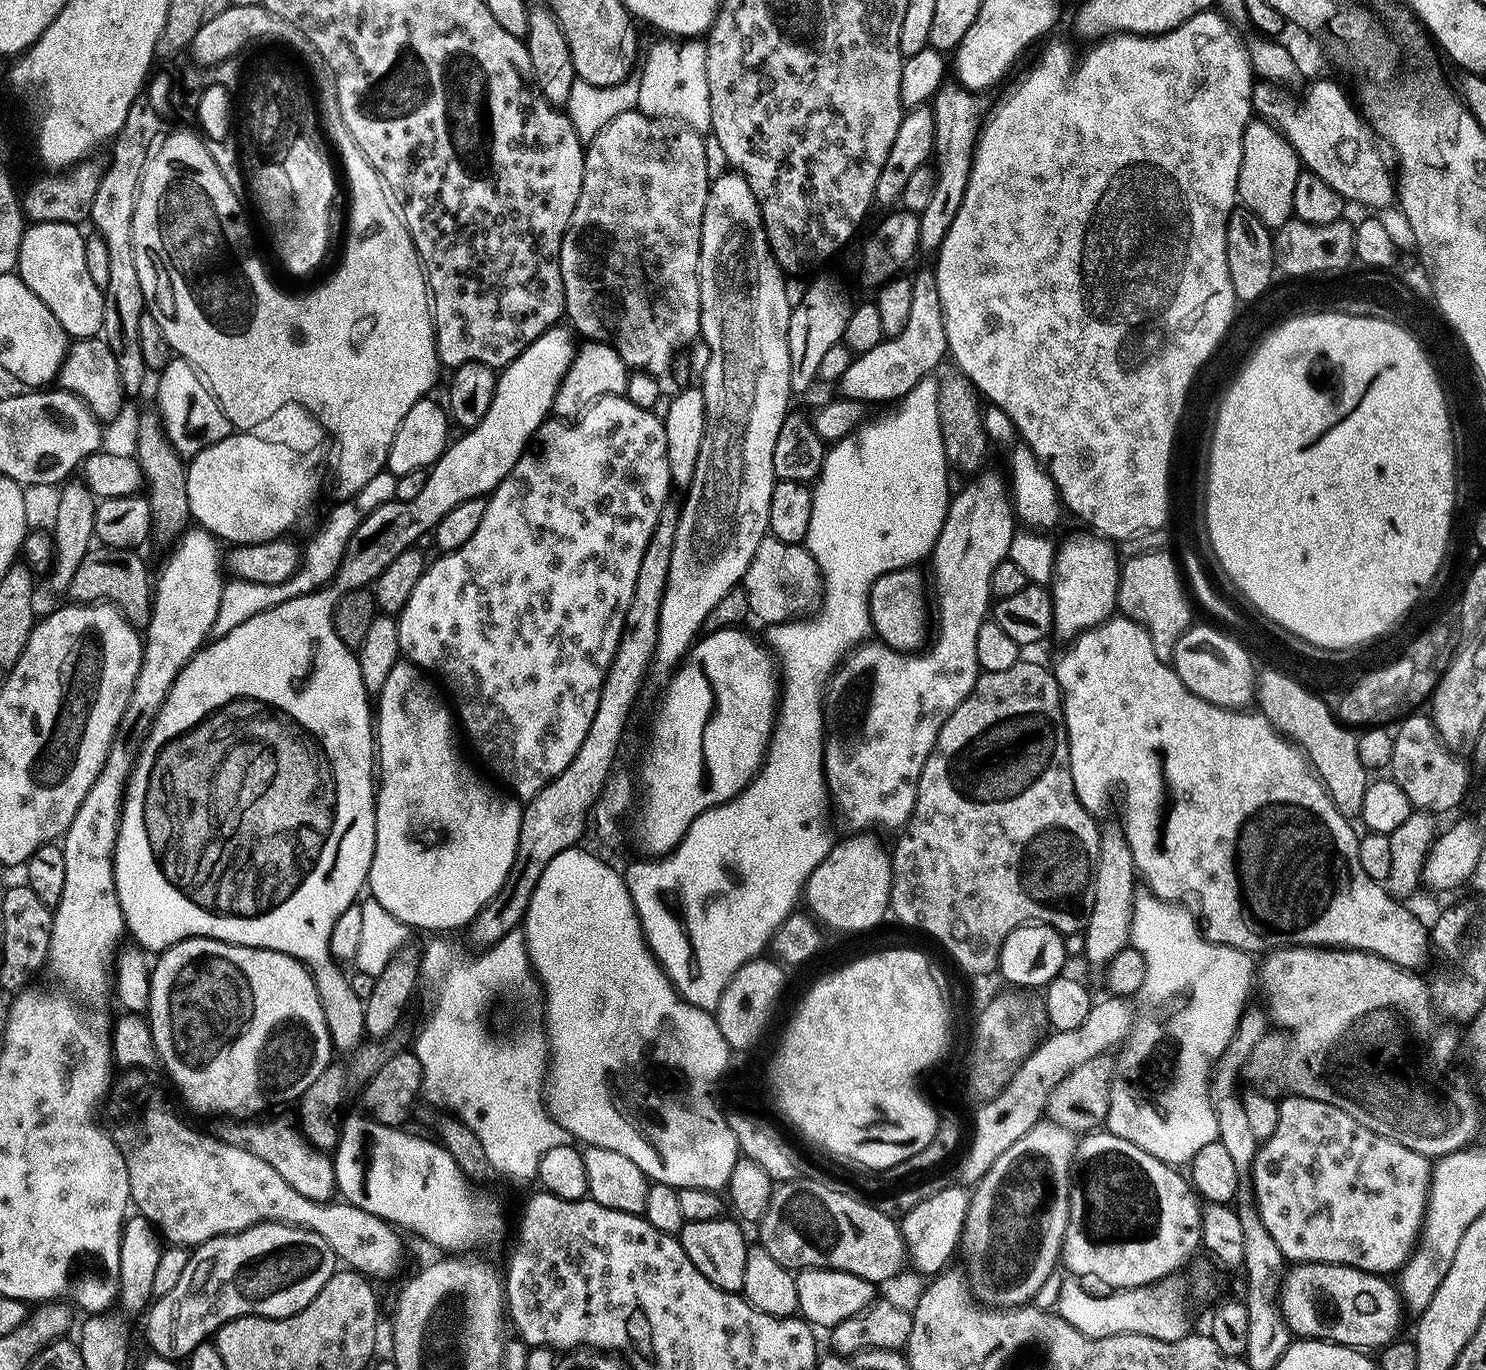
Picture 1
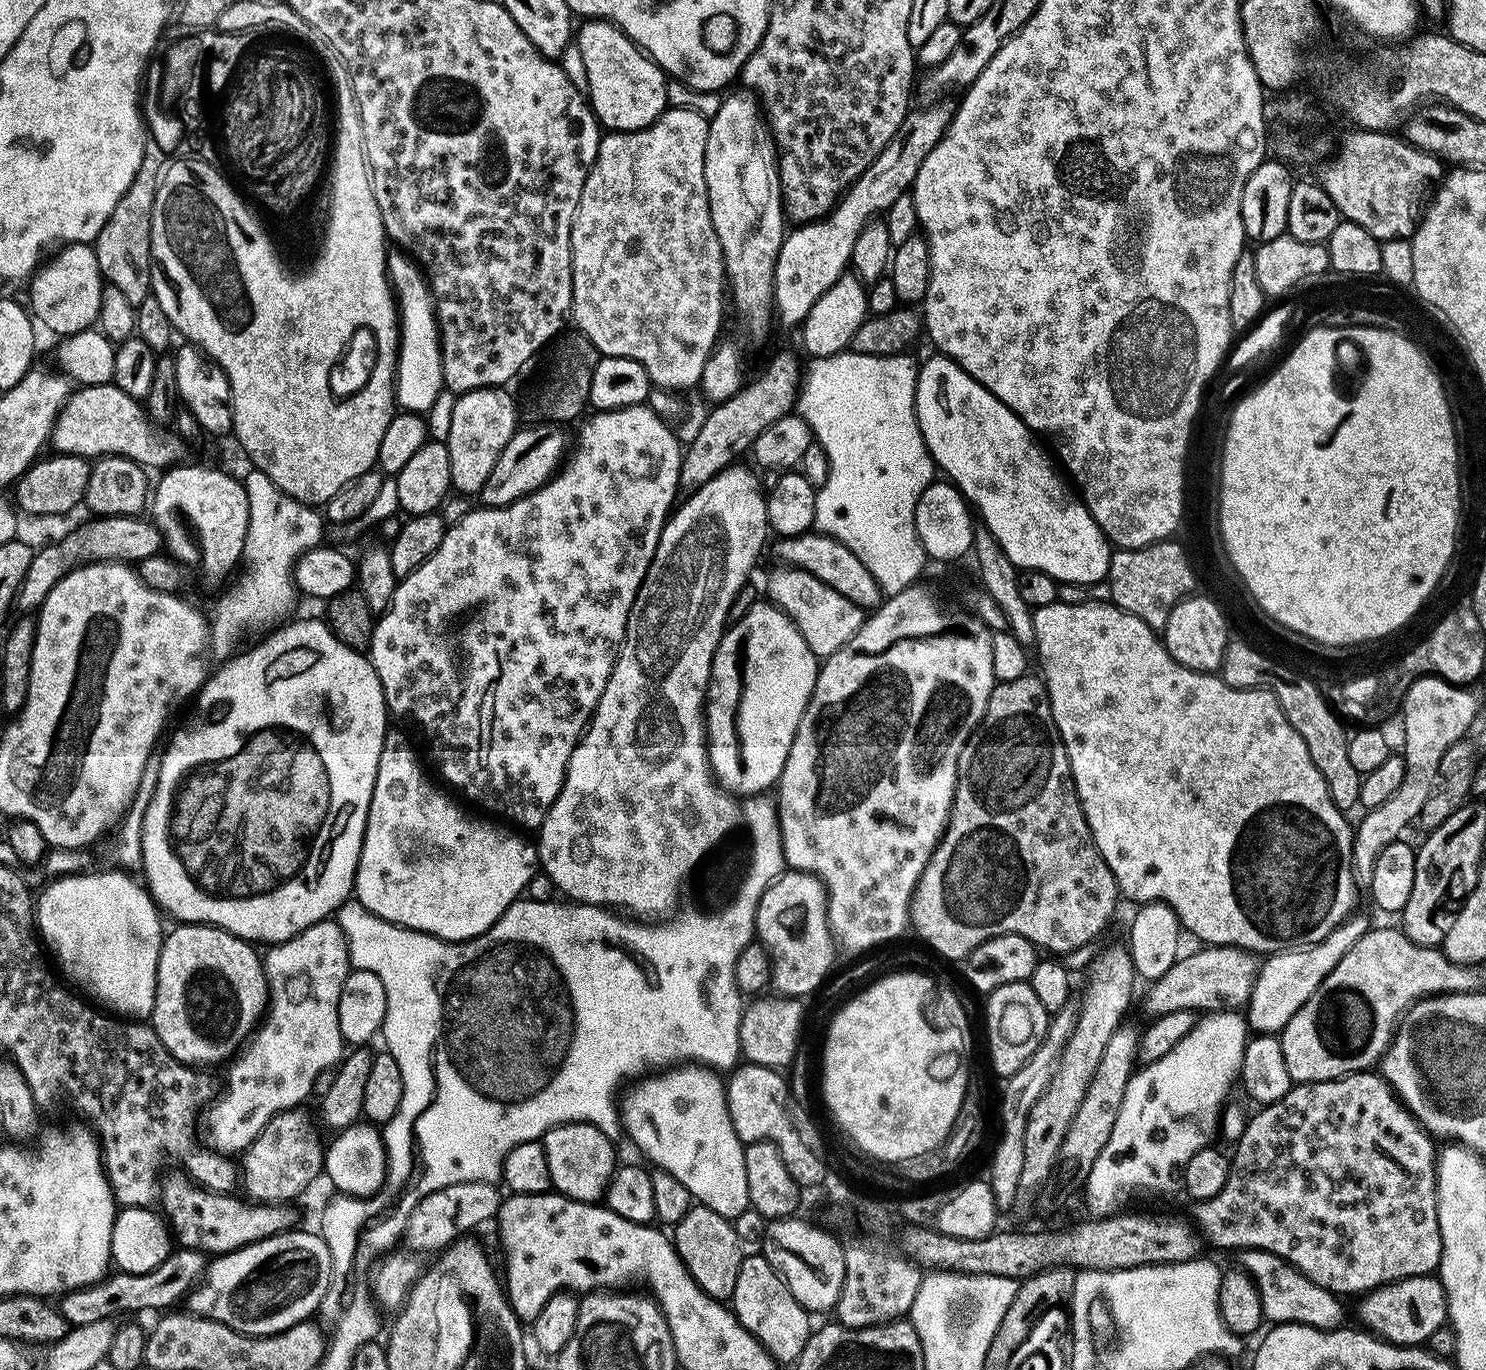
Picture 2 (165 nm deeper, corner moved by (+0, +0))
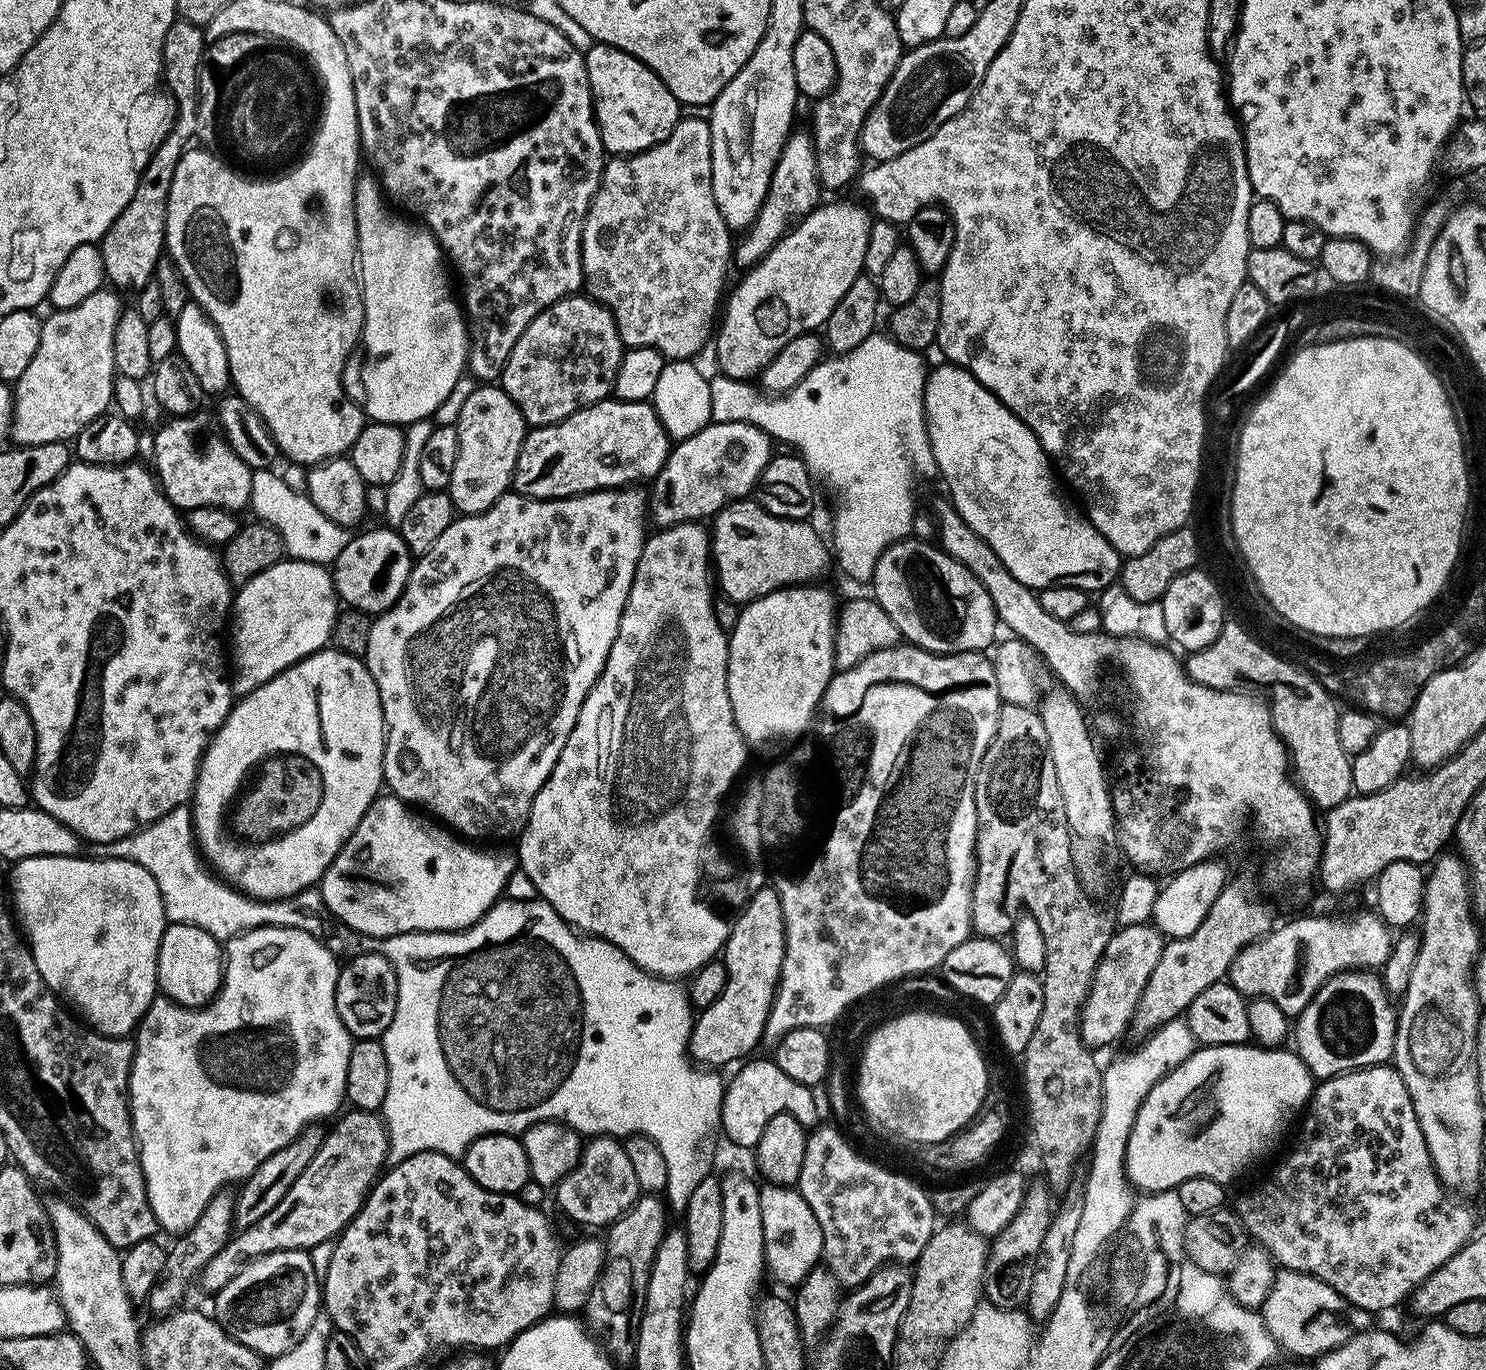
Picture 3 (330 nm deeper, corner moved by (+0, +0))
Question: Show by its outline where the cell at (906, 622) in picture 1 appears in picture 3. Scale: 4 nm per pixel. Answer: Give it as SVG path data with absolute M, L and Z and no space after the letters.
M745 498L733 500L721 512L717 512L710 524L710 539L712 542L712 559L714 561L714 576L718 588L725 597L735 600L743 606L753 600L762 598L780 588L793 586L808 586L816 580L831 565L834 560L830 544L816 533L816 528L808 520L784 520L767 512L755 499Z

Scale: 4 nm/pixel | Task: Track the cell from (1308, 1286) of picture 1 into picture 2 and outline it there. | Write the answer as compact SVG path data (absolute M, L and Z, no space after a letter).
M1435 1275L1411 1276L1383 1284L1373 1292L1359 1297L1360 1320L1367 1331L1389 1344L1420 1346L1439 1328L1445 1327L1448 1318L1448 1296Z

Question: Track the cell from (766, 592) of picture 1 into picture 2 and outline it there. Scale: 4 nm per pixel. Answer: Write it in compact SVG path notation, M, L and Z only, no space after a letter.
M791 566L776 567L780 568L774 569L768 576L767 599L783 610L794 626L798 626L802 638L806 638L806 646L810 646L815 656L827 658L842 650L842 646L846 646L846 642L850 642L850 638L854 638L864 624L865 609L850 602L850 598L838 594L838 590L826 586L826 582L814 578L814 574L806 570Z

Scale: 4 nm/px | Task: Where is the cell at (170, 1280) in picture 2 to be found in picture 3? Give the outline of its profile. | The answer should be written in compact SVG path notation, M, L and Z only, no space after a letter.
M346 1112L335 1121L337 1124L332 1129L325 1131L318 1154L314 1154L310 1166L298 1174L298 1182L286 1190L286 1198L282 1198L266 1218L258 1218L254 1226L239 1229L222 1250L206 1262L198 1284L209 1294L222 1291L249 1262L260 1256L282 1250L313 1250L319 1244L335 1241L348 1227L388 1160L388 1130L375 1112Z

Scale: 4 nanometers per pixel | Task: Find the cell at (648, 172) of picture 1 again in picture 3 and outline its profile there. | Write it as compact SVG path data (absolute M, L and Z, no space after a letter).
M681 118L674 126L670 138L658 142L652 148L647 148L645 152L635 152L633 156L623 158L612 158L605 163L596 196L592 200L592 205L588 207L588 216L584 219L584 229L580 239L580 257L584 271L583 291L598 303L605 304L612 312L614 322L618 326L620 341L623 342L625 349L653 348L662 353L665 361L692 360L703 350L707 340L709 343L718 320L716 307L719 304L721 307L726 296L724 283L728 280L728 267L733 267L734 264L734 236L732 240L731 235L733 236L733 233L720 213L712 185L712 125L709 121L698 118Z

